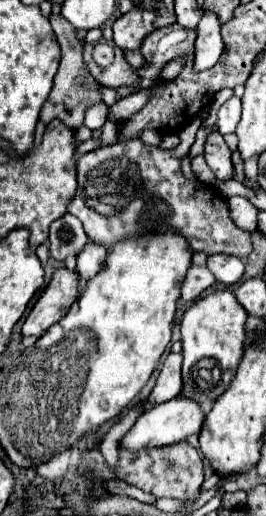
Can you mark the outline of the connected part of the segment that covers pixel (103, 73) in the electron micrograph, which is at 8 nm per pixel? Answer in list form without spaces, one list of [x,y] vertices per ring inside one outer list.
[[[84,42],[84,64],[88,68],[88,72],[92,74],[92,78],[106,86],[106,88],[118,88],[118,86],[124,86],[124,84],[136,84],[138,78],[136,78],[136,72],[132,66],[128,66],[128,62],[124,60],[122,52],[116,48],[116,58],[110,66],[106,68],[100,68],[94,60],[92,60],[92,48],[94,44],[88,44]]]

